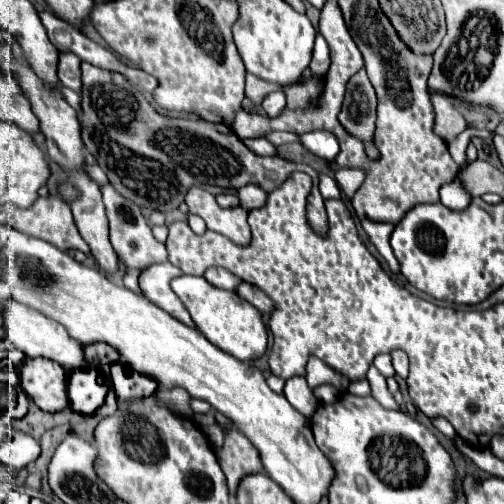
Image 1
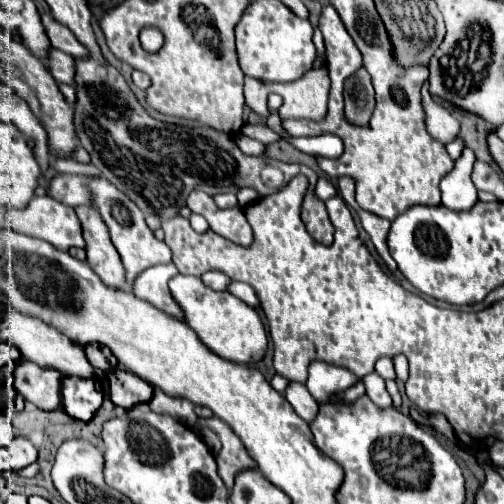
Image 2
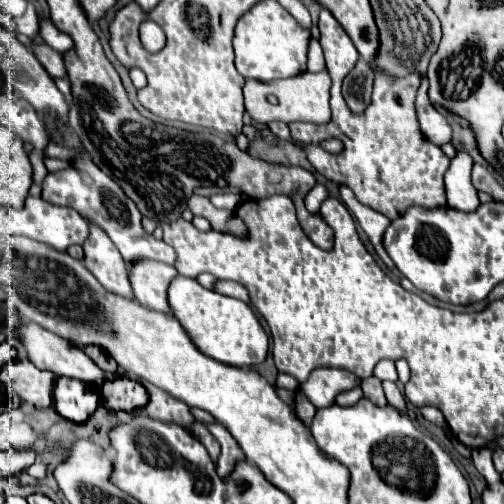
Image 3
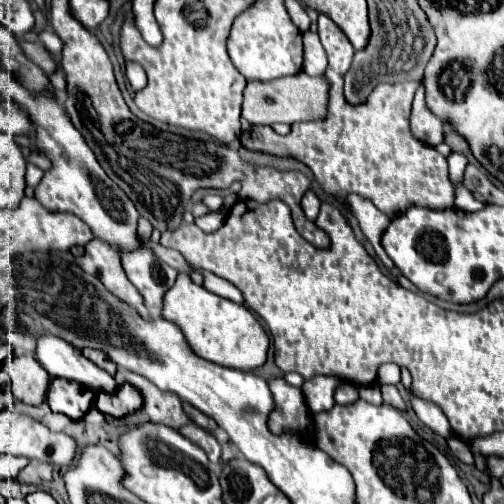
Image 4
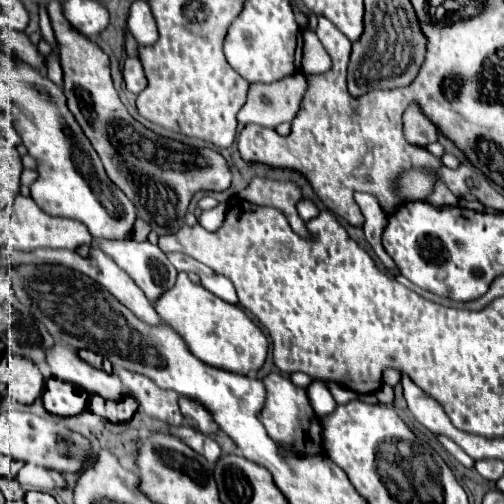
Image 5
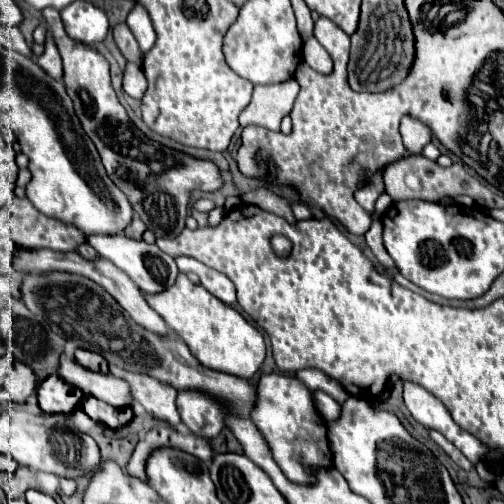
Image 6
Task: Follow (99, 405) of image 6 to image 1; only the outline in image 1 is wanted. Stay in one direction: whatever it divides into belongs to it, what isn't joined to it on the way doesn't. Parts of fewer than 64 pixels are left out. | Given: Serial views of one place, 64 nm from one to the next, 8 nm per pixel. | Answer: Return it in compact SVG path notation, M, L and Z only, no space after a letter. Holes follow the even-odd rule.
M114 364L110 370L110 378L112 378L112 388L118 400L148 398L156 392L156 384L152 384L148 376L140 376L124 364Z

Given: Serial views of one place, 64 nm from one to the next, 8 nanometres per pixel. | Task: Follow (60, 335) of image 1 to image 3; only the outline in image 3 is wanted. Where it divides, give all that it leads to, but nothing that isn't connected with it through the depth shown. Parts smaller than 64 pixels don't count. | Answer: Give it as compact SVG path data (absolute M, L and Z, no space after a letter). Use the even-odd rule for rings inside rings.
M28 322L28 324L22 326L20 332L22 332L22 344L24 344L26 352L28 352L28 358L30 358L40 370L48 370L48 372L52 372L52 374L56 374L56 376L76 378L76 380L82 380L82 382L86 382L86 384L96 384L96 386L104 384L106 380L112 380L112 376L106 374L102 368L98 368L80 348L76 348L76 346L70 344L68 340L64 340L64 338L60 338L60 336L48 332L48 330L44 330L44 328L40 328L38 324Z

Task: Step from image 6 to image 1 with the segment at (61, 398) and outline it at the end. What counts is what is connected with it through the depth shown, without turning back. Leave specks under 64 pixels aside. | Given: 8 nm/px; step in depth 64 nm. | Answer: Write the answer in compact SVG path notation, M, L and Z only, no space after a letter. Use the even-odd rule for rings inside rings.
M88 368L84 372L70 372L68 376L68 400L70 408L82 416L92 416L108 394L108 382L98 382L100 372L96 368Z

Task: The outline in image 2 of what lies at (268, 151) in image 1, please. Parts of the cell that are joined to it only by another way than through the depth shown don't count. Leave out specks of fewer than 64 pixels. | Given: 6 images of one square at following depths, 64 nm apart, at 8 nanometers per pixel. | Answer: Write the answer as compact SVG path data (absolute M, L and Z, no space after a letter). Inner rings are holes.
M242 133L236 137L236 143L242 152L252 156L262 156L266 148L261 142L248 138L248 136Z

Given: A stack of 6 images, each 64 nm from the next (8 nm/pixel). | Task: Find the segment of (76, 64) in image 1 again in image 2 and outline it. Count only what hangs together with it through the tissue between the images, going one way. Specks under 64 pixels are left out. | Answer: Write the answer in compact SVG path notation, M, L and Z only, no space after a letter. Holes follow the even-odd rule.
M48 48L48 58L46 58L50 74L56 78L56 82L66 82L74 84L74 58L68 56L66 52L60 52L56 48Z

